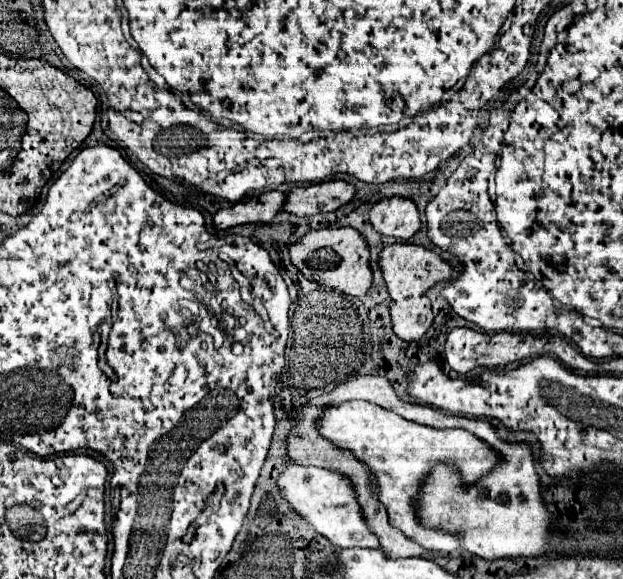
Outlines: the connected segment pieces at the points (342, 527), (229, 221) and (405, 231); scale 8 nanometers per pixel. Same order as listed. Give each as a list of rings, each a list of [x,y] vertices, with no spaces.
[[[292,463],[286,467],[286,471],[280,473],[278,485],[282,497],[336,547],[380,549],[378,537],[370,531],[370,527],[366,527],[366,519],[362,515],[362,509],[358,507],[354,483],[348,475],[342,475],[340,471],[324,471],[322,467],[302,467]]]
[[[266,191],[254,195],[232,207],[220,209],[214,215],[214,225],[216,229],[230,229],[242,223],[270,223],[282,211],[284,201],[286,193],[282,191]]]
[[[384,197],[370,211],[370,223],[382,235],[410,239],[422,227],[416,203],[406,197]]]

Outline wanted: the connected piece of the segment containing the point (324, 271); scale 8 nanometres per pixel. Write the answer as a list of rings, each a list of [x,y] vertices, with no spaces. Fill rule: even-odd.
[[[354,227],[308,231],[298,243],[290,247],[290,257],[292,257],[292,263],[308,279],[316,283],[324,283],[352,297],[364,297],[372,287],[374,275],[370,267],[370,249],[368,249],[366,237]]]

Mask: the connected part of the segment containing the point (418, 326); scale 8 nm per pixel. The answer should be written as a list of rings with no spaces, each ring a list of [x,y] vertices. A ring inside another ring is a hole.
[[[428,297],[394,301],[390,305],[394,333],[404,341],[418,341],[434,323],[432,303]]]

